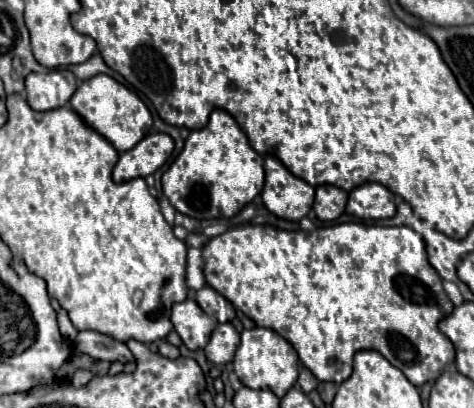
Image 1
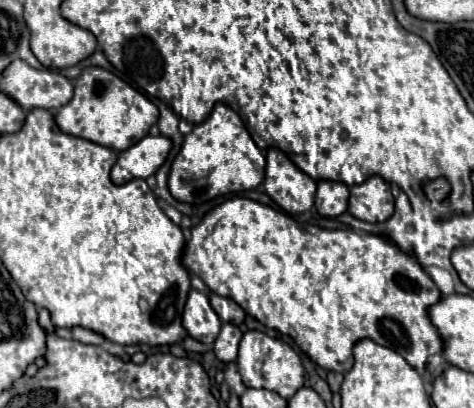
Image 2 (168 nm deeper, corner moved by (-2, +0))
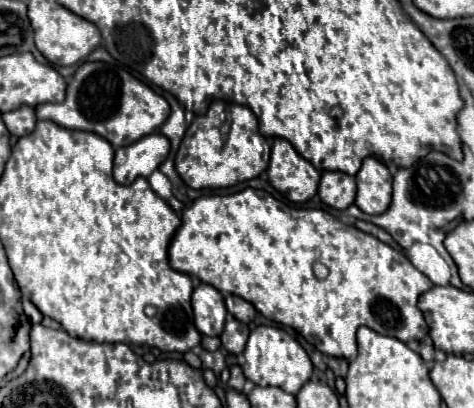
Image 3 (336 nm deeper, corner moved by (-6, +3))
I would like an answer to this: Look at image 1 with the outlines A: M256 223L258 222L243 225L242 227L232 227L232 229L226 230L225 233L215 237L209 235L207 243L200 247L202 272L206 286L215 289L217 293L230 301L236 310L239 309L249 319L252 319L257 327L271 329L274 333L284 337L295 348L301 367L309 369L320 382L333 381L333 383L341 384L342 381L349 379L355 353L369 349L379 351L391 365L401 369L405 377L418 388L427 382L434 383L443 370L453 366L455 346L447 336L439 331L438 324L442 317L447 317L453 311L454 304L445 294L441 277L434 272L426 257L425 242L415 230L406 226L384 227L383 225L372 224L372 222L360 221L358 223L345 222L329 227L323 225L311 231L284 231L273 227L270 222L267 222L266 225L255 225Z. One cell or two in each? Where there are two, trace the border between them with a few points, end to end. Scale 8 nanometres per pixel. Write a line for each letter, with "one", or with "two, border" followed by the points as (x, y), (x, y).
A: one

